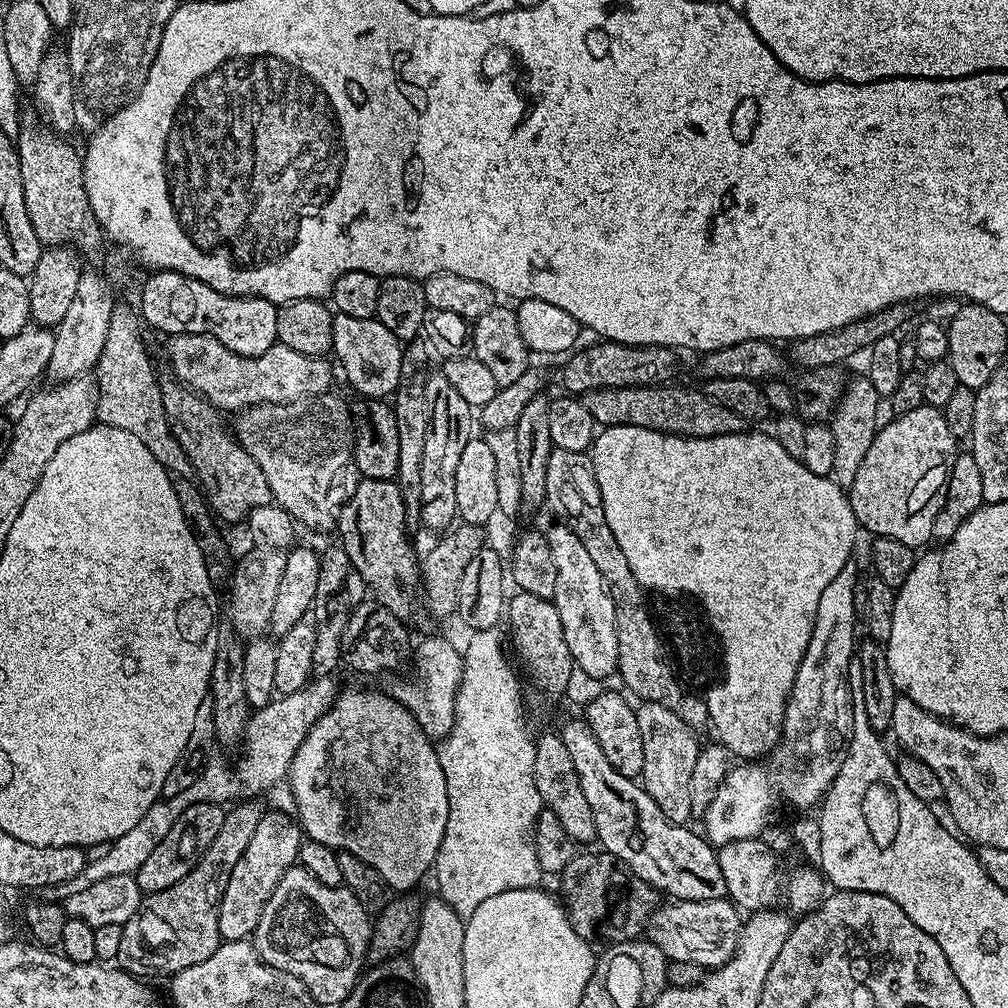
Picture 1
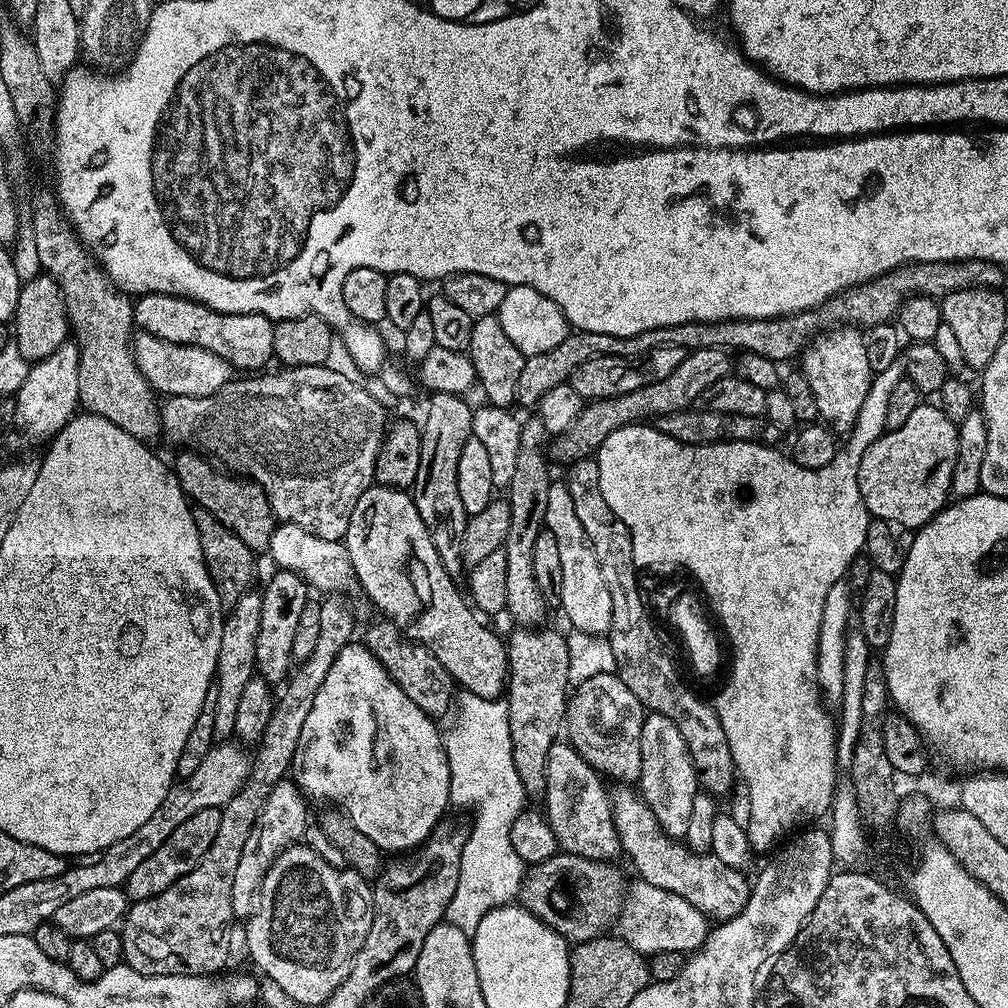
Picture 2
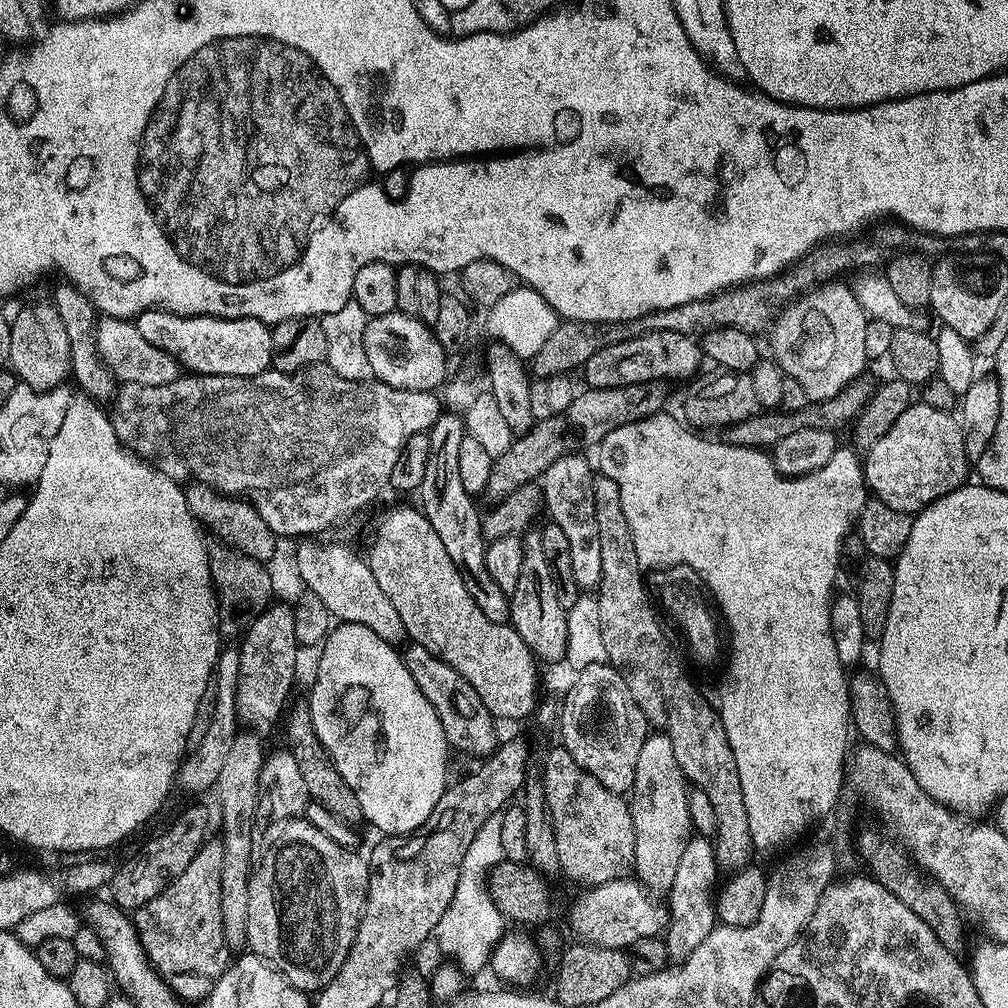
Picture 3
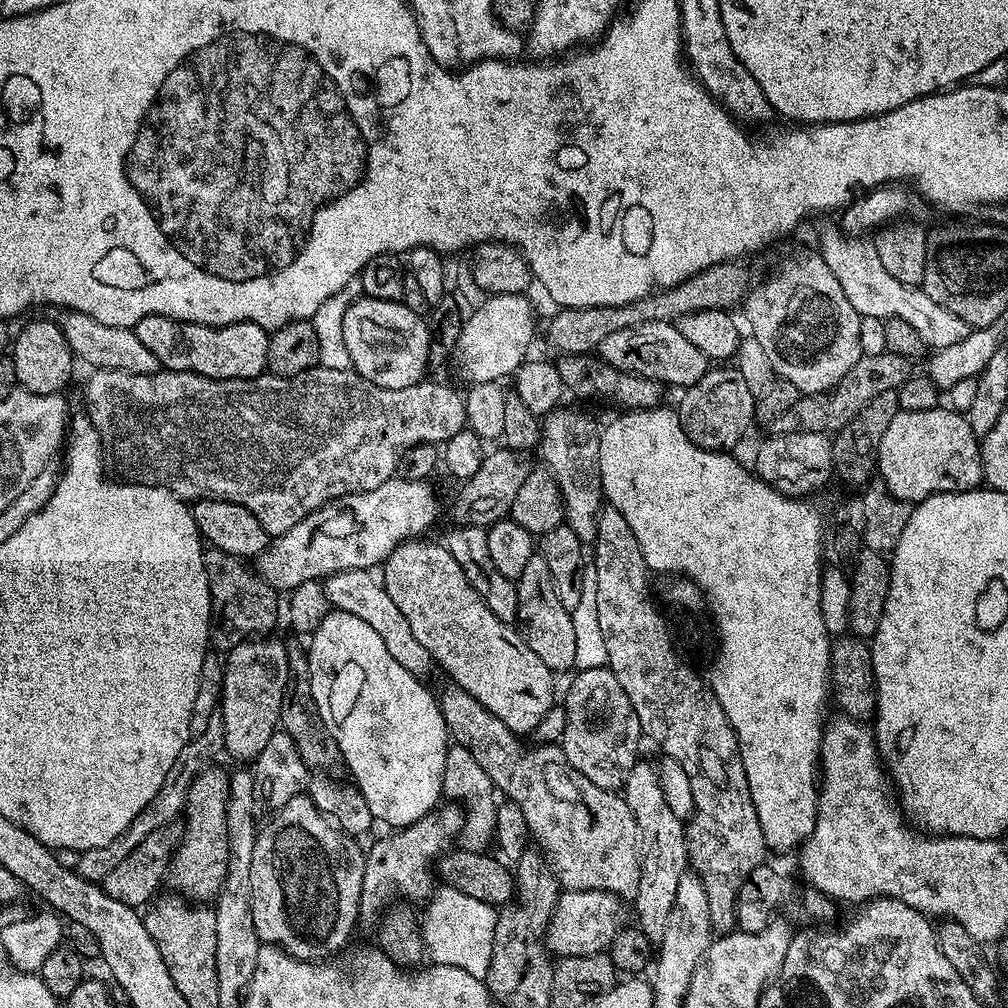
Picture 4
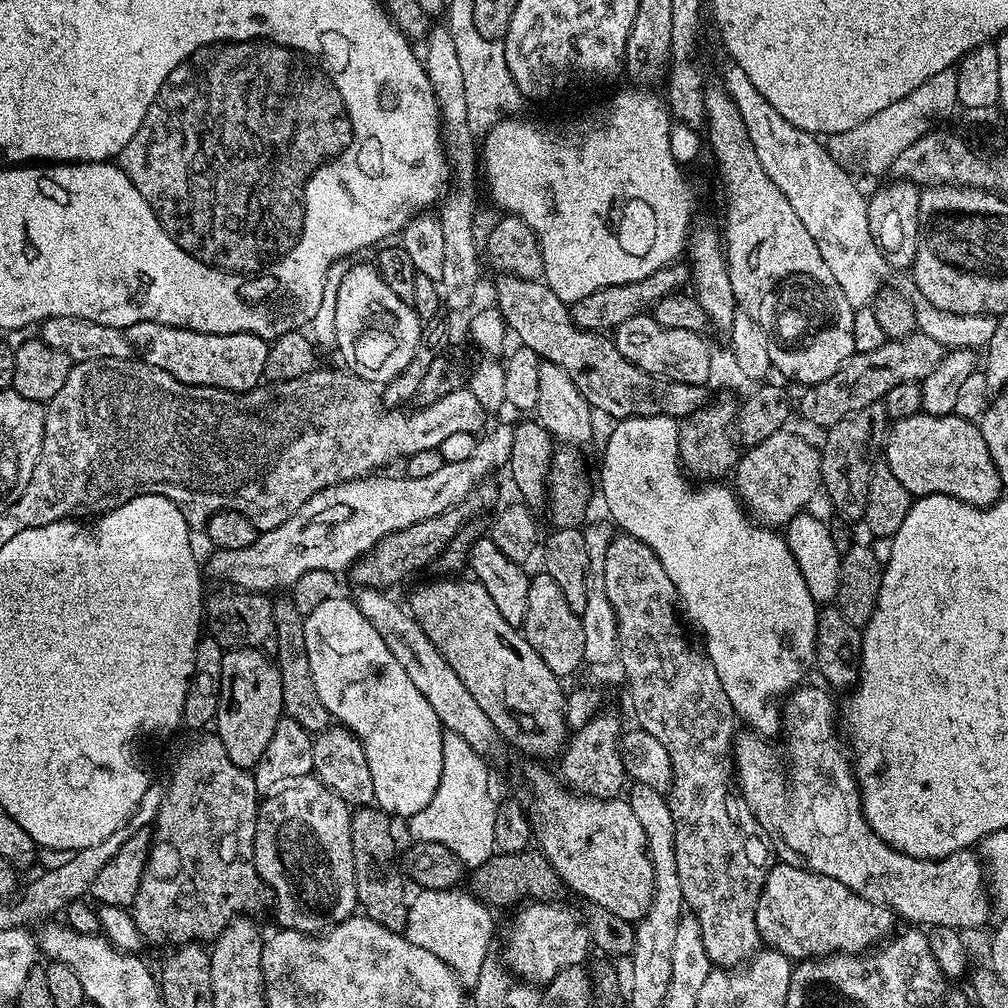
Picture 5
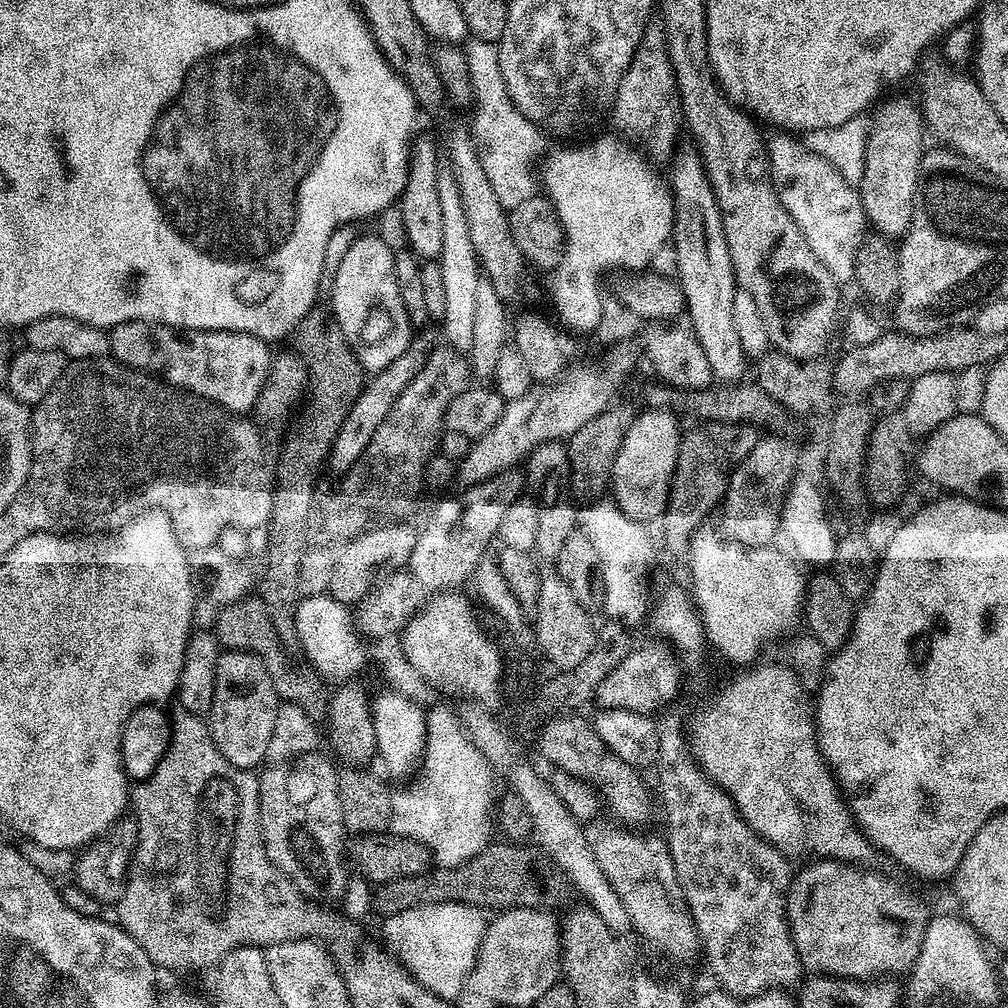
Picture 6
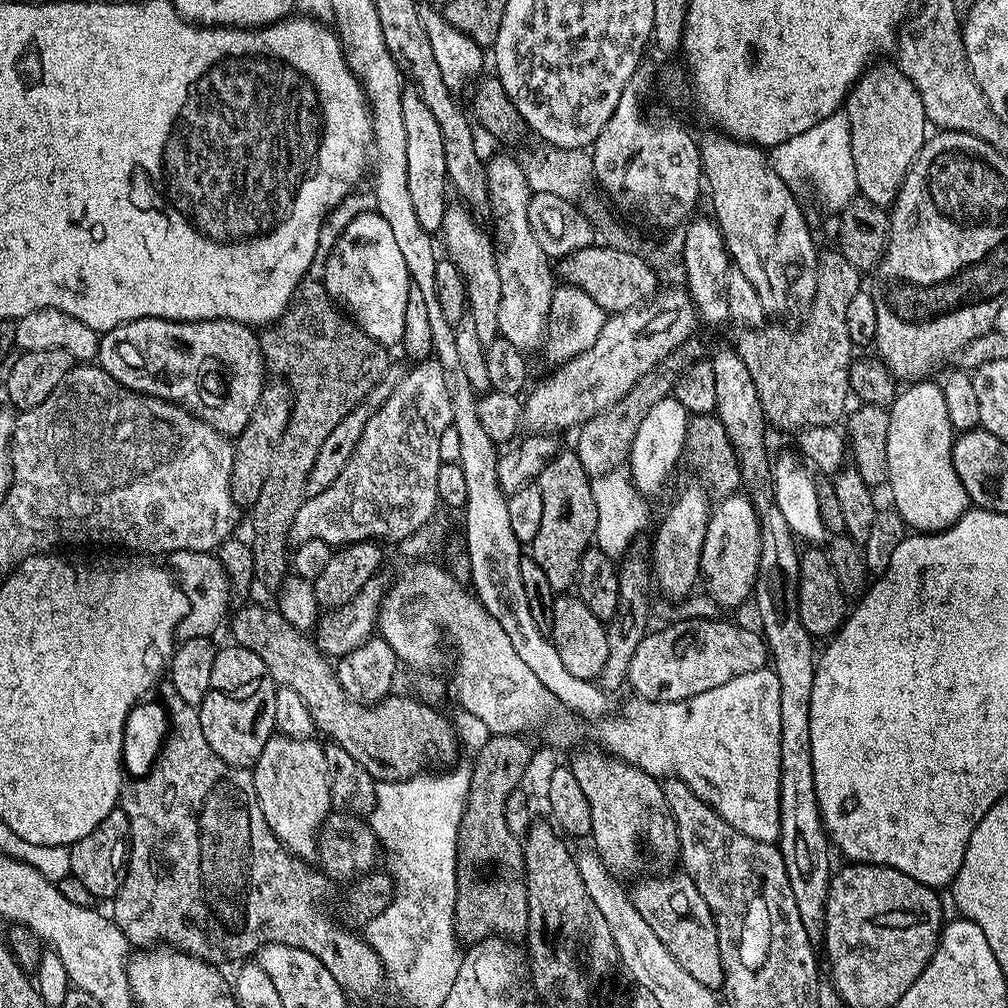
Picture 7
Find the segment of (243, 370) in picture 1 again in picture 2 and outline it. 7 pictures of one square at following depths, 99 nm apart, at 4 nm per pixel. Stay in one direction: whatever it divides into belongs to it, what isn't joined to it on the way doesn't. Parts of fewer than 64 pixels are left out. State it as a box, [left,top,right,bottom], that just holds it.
[132,331,234,397]

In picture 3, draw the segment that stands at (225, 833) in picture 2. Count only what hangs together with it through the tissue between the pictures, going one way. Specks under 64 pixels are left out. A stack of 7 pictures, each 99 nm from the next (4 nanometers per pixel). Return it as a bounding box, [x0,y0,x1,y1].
[149,839,230,980]

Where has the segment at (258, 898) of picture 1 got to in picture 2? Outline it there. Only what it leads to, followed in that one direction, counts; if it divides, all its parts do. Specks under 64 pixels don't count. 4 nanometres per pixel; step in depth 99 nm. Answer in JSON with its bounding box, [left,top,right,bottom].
[230,779,310,918]

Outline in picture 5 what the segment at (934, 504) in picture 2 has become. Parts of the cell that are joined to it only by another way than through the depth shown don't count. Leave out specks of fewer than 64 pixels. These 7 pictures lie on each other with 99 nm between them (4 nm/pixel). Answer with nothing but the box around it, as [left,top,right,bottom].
[883,414,1006,508]

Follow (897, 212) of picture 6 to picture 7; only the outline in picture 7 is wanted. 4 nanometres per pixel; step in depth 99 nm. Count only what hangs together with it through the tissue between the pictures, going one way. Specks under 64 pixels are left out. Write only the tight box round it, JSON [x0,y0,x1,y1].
[842,62,930,209]

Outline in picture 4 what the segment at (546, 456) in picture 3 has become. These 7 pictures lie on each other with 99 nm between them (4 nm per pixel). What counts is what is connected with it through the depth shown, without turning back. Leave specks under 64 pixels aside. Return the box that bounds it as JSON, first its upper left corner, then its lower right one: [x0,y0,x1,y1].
[452,447,530,529]

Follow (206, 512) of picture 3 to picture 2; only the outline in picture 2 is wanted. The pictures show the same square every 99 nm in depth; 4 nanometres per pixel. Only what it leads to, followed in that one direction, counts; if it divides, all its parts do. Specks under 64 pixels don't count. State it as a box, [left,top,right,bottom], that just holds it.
[174,451,278,553]

